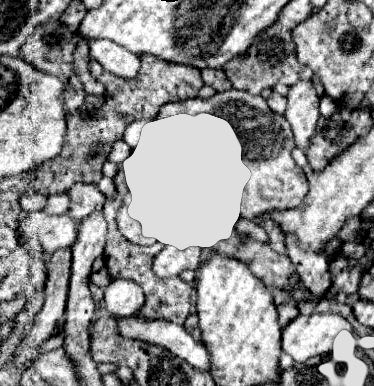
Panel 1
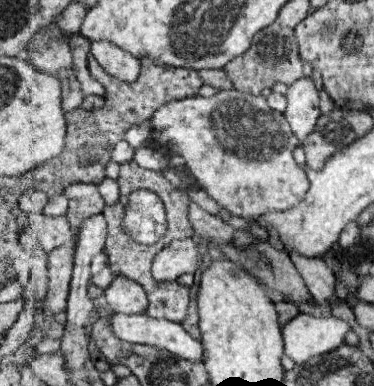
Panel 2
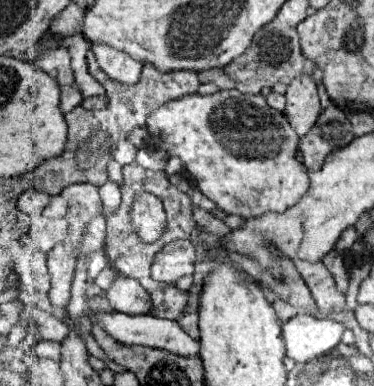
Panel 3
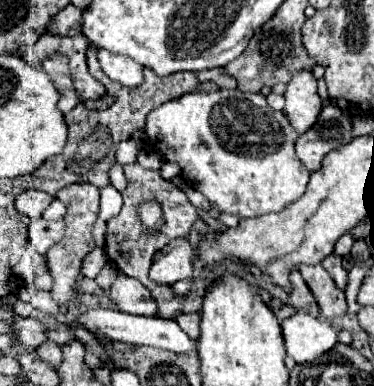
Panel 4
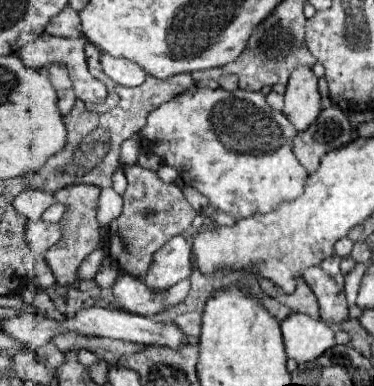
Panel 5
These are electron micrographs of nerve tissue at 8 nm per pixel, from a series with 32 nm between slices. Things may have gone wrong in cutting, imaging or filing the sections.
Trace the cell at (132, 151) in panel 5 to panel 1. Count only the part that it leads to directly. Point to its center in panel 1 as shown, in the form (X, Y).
(121, 152)

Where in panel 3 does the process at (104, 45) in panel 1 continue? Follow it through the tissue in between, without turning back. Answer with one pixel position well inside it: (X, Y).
(125, 70)

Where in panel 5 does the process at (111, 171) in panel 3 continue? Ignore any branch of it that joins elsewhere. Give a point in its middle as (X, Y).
(120, 182)

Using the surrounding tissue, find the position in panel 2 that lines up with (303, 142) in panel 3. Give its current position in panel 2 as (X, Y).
(303, 142)

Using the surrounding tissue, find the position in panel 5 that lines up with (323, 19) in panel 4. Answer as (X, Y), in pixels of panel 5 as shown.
(323, 19)

